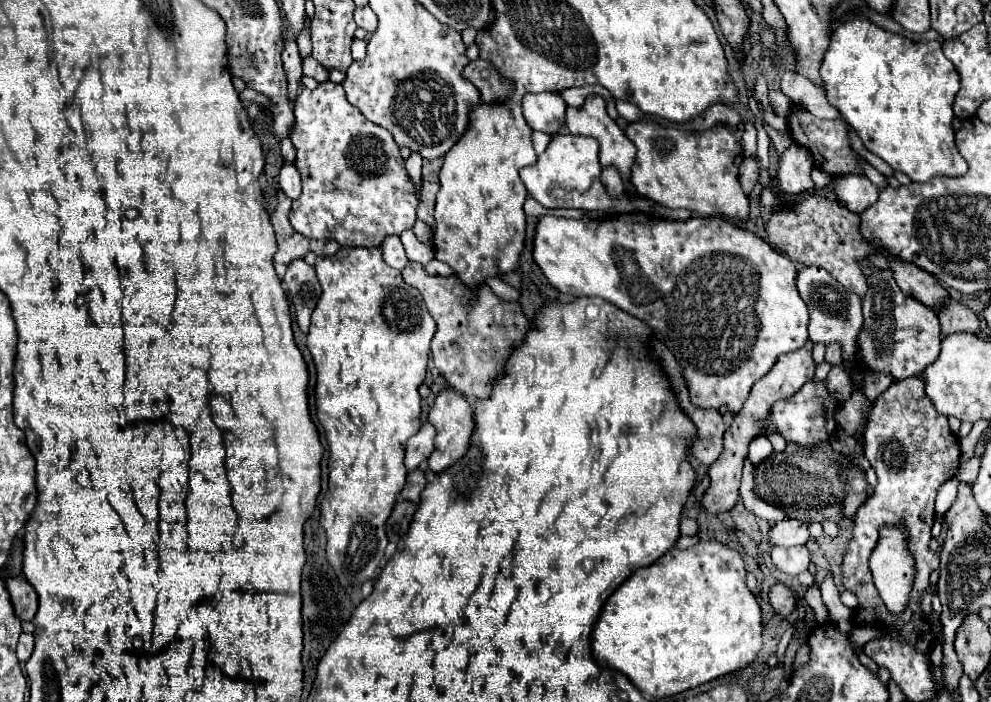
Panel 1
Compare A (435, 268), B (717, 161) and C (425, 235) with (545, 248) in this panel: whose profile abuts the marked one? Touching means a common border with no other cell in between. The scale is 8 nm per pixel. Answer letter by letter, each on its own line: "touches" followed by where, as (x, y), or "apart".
A: apart
B: touches (712, 215)
C: apart

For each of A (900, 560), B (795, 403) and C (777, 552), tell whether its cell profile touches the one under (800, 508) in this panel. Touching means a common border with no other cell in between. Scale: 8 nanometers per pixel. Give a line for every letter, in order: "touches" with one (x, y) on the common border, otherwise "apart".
A: apart
B: touches (807, 446)
C: apart

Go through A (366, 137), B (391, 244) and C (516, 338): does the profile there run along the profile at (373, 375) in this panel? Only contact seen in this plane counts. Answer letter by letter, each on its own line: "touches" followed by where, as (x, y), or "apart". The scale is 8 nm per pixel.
A: touches (358, 247)
B: touches (386, 262)
C: touches (426, 308)

